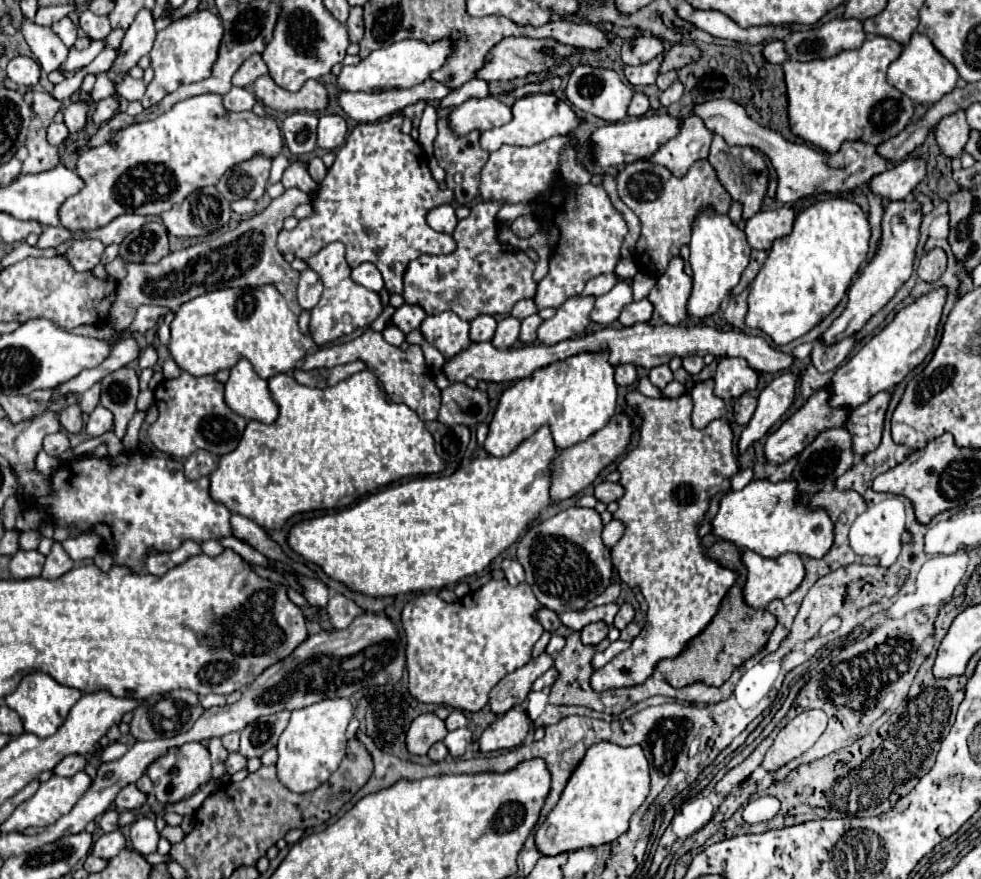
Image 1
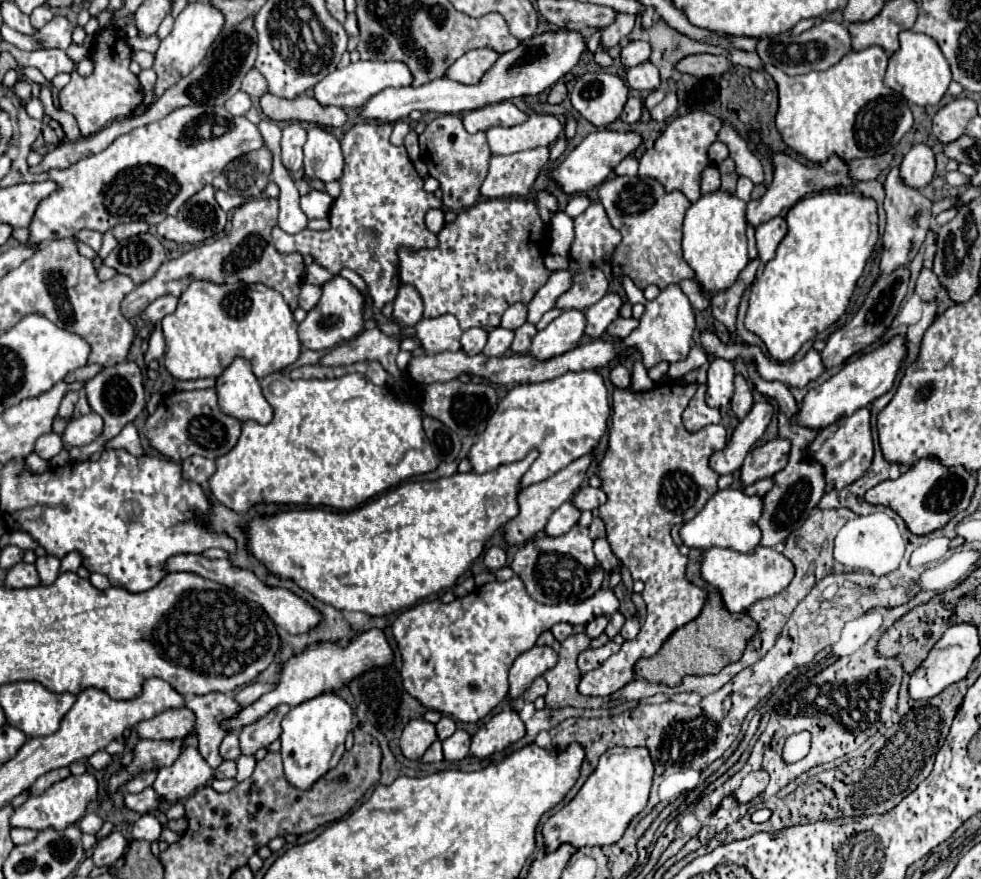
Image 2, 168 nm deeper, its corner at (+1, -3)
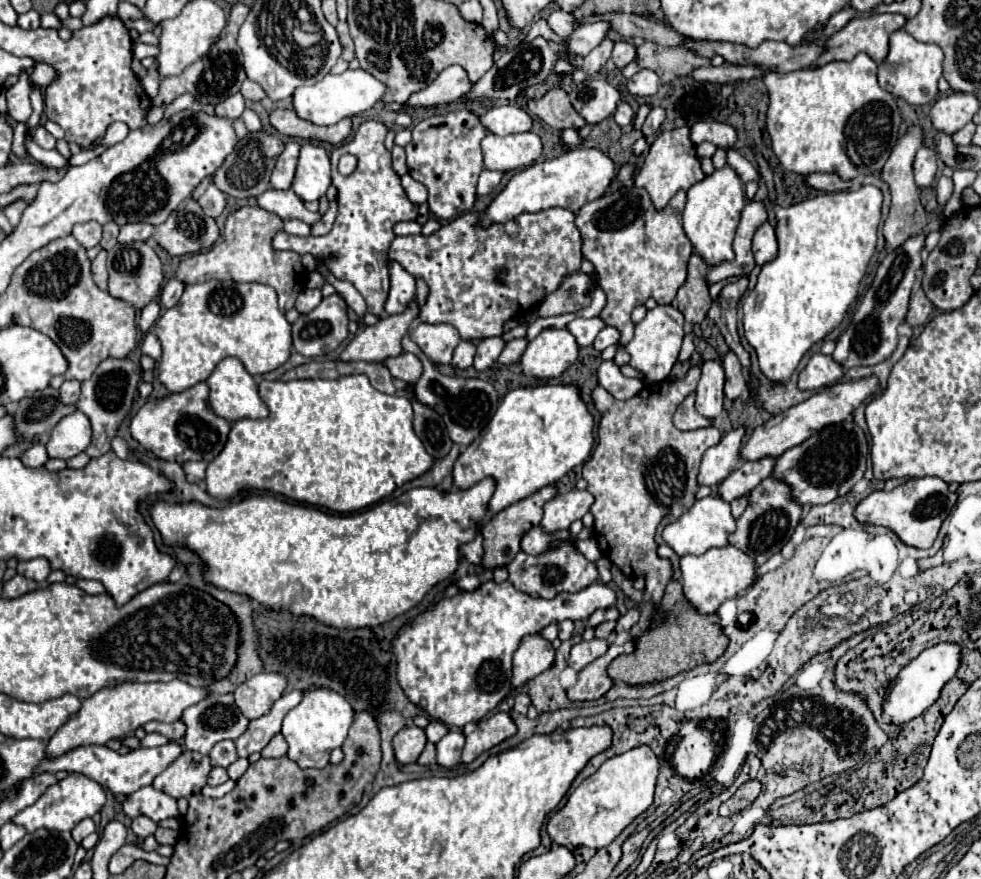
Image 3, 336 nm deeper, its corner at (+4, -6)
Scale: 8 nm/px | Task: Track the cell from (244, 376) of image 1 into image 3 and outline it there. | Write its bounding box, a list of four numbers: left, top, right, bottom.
[205,358,269,422]

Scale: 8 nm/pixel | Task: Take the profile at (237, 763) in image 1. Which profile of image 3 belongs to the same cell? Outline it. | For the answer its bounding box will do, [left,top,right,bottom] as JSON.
[207,766,229,786]

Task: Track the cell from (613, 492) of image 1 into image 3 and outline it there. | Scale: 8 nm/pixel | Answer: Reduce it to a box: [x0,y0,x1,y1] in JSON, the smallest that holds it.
[541,490,593,532]

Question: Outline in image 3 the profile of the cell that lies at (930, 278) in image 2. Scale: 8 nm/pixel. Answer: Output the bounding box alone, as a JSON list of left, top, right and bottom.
[907,288,933,326]

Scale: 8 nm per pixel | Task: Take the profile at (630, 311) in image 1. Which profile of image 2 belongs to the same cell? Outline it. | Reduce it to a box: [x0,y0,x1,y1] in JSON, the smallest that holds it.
[606,317,638,339]

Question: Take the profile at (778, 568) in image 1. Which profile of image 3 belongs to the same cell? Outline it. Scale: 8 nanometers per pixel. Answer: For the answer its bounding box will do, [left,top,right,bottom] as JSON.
[681,546,757,614]

